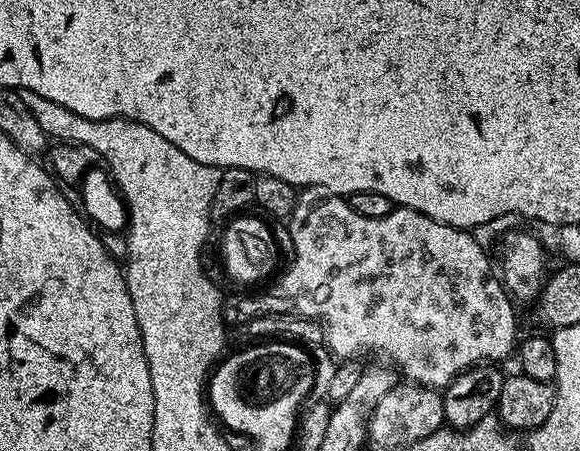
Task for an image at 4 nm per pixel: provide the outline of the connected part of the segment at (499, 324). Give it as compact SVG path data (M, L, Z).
M325 196L322 202L315 203L305 215L301 215L301 212L294 213L288 219L287 225L293 241L291 247L293 263L290 264L289 271L274 284L270 294L250 300L249 306L254 310L252 312L254 315L291 314L298 318L320 320L324 345L335 359L362 359L366 356L365 354L386 354L390 358L388 361L394 367L401 366L400 373L402 375L405 373L409 377L406 379L434 388L448 386L457 375L471 366L484 363L486 360L497 360L493 358L505 358L512 350L514 353L515 343L518 341L517 314L513 311L514 299L505 289L500 277L496 273L489 274L489 258L485 255L488 254L486 247L480 246L470 231L448 226L439 220L431 220L419 212L404 208L394 208L390 214L382 218L359 216L359 212L355 212L355 208L351 208L348 201L341 196Z

